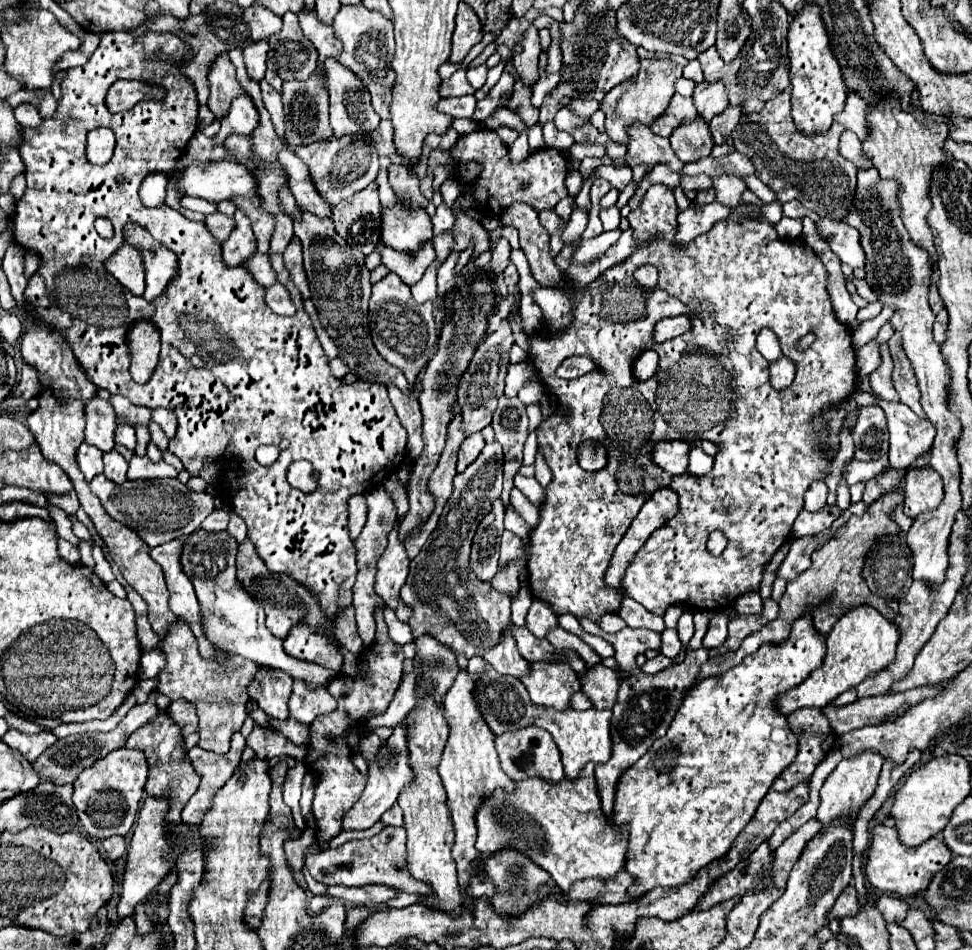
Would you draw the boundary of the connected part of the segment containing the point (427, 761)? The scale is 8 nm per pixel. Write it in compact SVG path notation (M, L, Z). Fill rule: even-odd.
M425 696L415 710L407 714L407 718L413 718L409 722L409 756L411 766L415 770L415 784L399 796L399 806L403 808L405 816L405 830L407 830L407 868L415 880L421 880L431 886L433 894L421 896L419 904L431 906L435 910L443 910L451 916L459 916L463 912L463 900L457 888L457 870L455 860L451 856L453 846L453 822L449 818L447 810L447 796L445 788L439 780L437 766L439 758L443 754L443 748L447 744L449 728L444 717L443 702L437 704L431 696Z

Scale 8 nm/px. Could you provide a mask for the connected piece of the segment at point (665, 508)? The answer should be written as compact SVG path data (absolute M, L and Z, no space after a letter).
M659 488L647 502L643 504L641 512L629 526L627 534L617 544L611 564L605 570L605 584L611 588L621 588L623 572L627 572L627 566L631 558L637 554L637 550L647 542L649 534L663 526L663 522L671 520L677 514L679 508L679 496L671 488Z

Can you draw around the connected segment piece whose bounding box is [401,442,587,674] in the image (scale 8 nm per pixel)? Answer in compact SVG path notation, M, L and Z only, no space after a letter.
M499 442L485 444L477 460L469 464L465 472L455 476L453 494L443 508L437 528L421 548L419 556L411 560L409 578L401 592L403 602L413 608L413 618L409 620L409 626L413 630L413 636L431 634L439 642L451 646L455 652L463 652L467 658L483 656L487 650L491 650L491 646L495 646L495 642L499 642L503 630L511 630L519 654L529 664L567 660L577 674L585 674L587 666L573 650L555 652L555 648L547 640L537 640L527 628L511 626L511 600L491 586L479 582L469 570L469 548L475 530L487 510L491 510L491 500L501 496L503 448L499 448L497 444Z

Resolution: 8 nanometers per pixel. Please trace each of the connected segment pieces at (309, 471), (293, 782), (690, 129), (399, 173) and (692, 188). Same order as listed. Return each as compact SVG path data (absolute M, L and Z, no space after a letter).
M299 460L293 462L287 470L287 480L293 488L299 489L305 493L313 492L318 484L314 475L314 468L310 462Z
M297 762L289 772L287 772L287 780L285 780L285 790L283 790L283 800L285 804L293 810L293 820L295 820L295 826L299 830L305 828L305 822L301 818L301 812L299 812L299 798L301 798L301 776L307 774L307 768L303 762Z
M701 118L691 120L681 124L673 134L671 134L671 148L677 154L677 158L685 164L701 160L711 154L713 150L713 138L711 132L707 130L707 122Z
M397 164L389 166L389 184L393 192L401 198L401 202L407 202L409 206L427 208L429 200L423 198L419 192L419 178L411 174L405 166L397 166Z
M683 176L681 178L683 192L701 192L711 188L711 178L707 176Z

